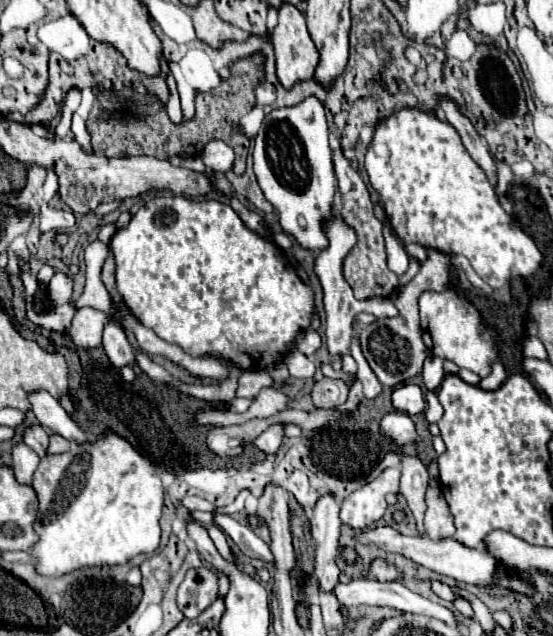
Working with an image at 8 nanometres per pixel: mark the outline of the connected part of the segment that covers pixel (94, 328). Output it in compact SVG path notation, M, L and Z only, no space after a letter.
M82 307L76 311L76 315L72 319L72 327L68 333L78 347L84 347L84 349L100 347L102 345L102 329L104 329L104 323L108 319L116 321L108 313L96 311L92 307Z

